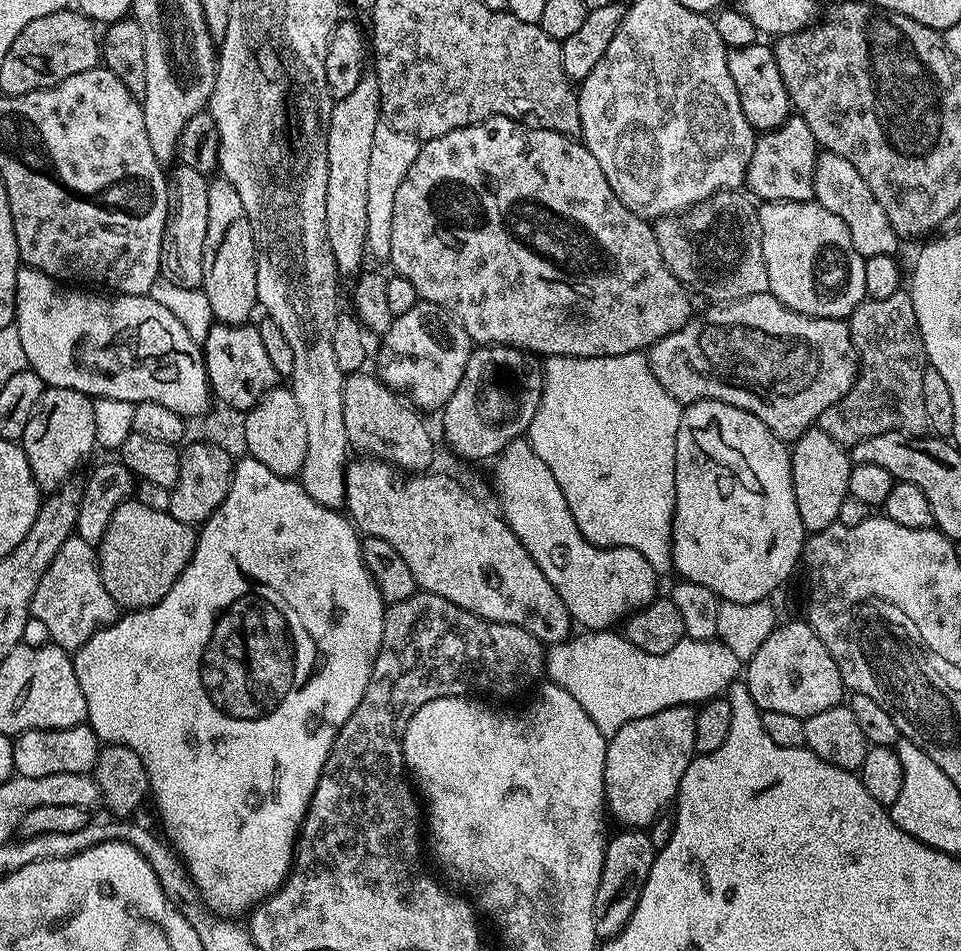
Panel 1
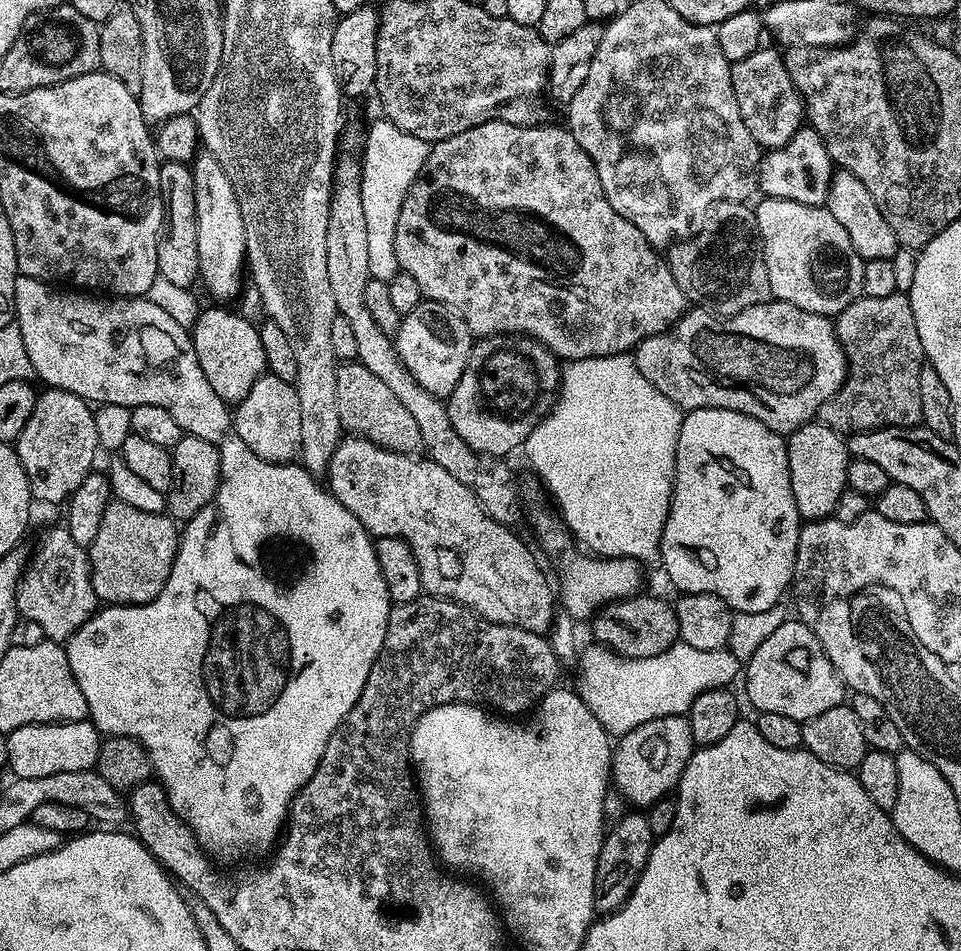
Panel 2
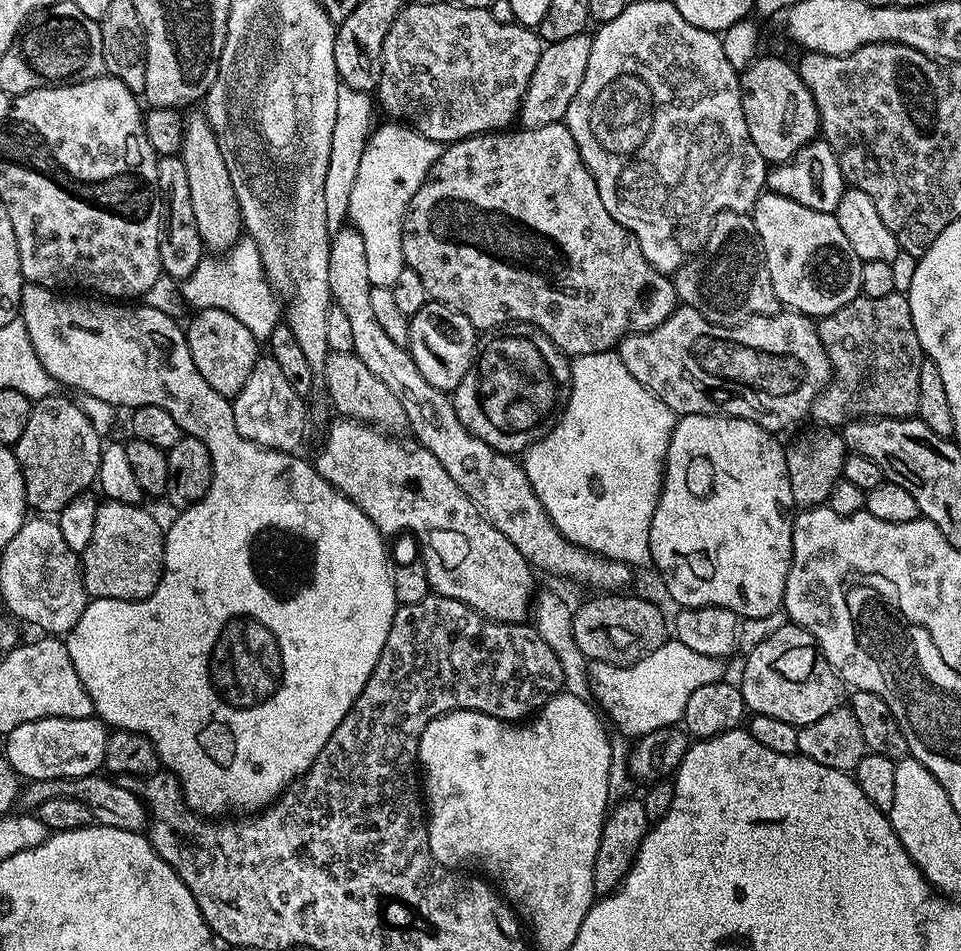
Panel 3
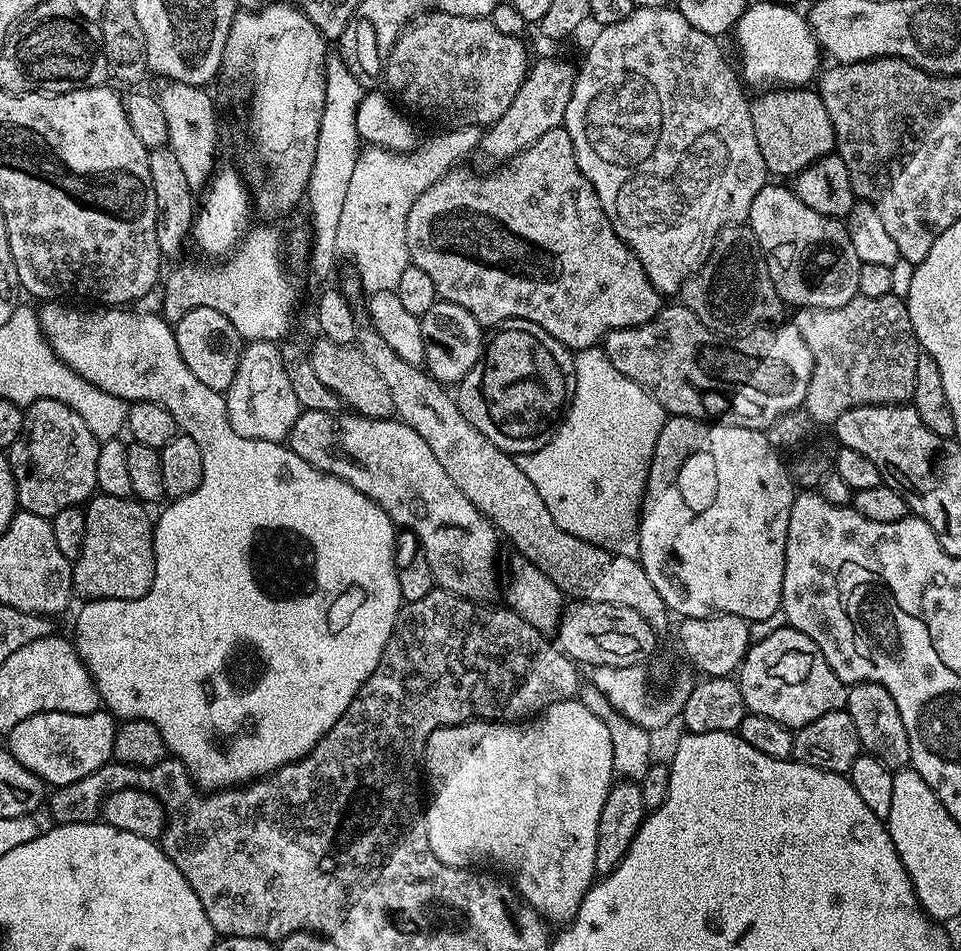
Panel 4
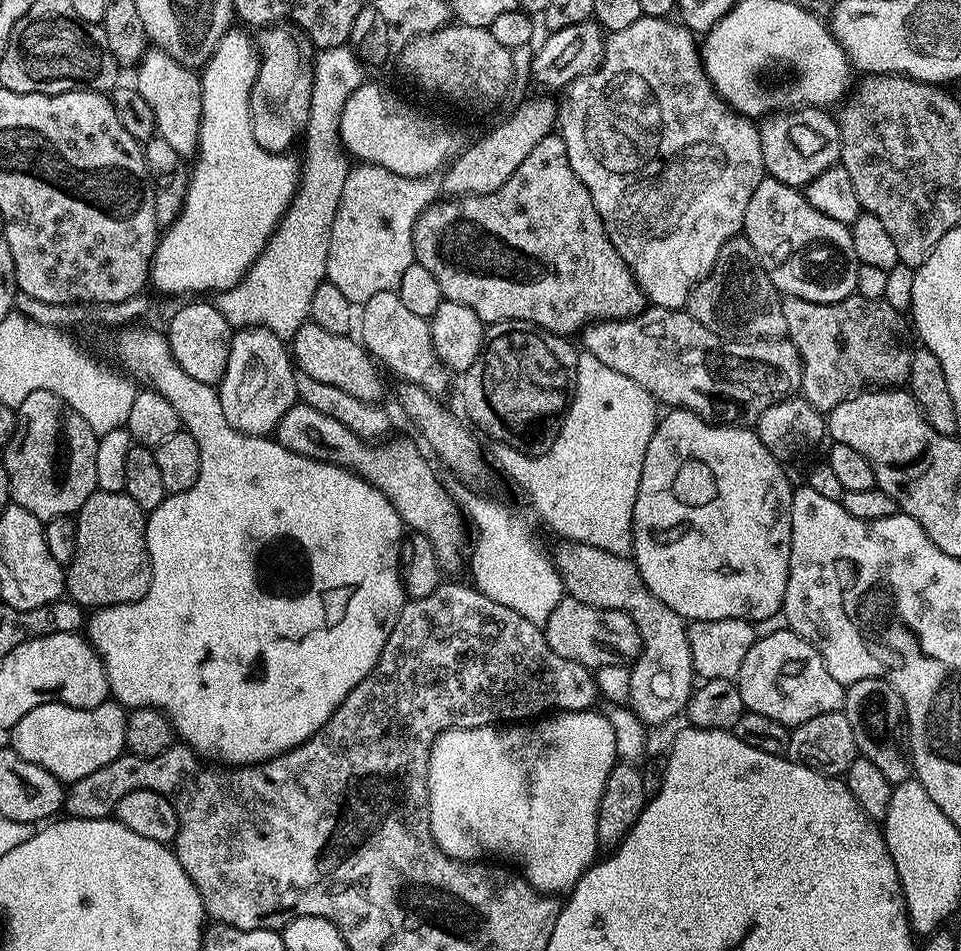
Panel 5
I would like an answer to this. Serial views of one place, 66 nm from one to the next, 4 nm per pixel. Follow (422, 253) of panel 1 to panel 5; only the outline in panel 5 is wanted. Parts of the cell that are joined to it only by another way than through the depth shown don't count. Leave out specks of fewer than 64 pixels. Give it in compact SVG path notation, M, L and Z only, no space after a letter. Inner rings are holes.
M559 134L542 138L542 142L538 142L538 146L530 150L530 154L526 154L522 166L518 166L518 170L514 170L514 174L510 174L510 178L506 178L506 182L498 190L481 196L437 199L436 203L431 204L418 218L412 241L416 255L415 263L426 266L426 270L430 270L430 275L438 281L444 298L450 302L462 302L462 306L470 306L470 310L474 310L474 314L478 314L478 318L483 320L485 325L507 320L525 320L531 324L537 324L539 328L545 328L548 332L568 338L571 337L571 332L579 333L585 326L591 326L601 320L625 320L631 316L637 316L646 307L644 291L637 286L626 262L622 262L622 258L614 250L606 234L606 226L594 206L594 198L590 198L590 190L586 190L578 174L574 174L570 166L570 154L566 154L566 142Z

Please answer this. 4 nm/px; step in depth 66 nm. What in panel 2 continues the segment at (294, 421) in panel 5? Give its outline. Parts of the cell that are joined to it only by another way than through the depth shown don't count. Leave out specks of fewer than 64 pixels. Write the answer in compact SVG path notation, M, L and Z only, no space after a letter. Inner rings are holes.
M348 434L341 439L339 446L334 450L332 461L328 464L326 484L332 496L338 498L338 502L342 502L342 506L346 506L346 510L350 510L350 514L354 514L354 518L358 518L358 522L362 522L362 526L367 530L369 536L373 538L377 536L398 536L412 547L412 553L418 562L418 570L422 574L422 586L427 595L441 596L444 600L453 600L456 604L463 604L464 607L475 612L480 619L489 620L491 624L518 626L531 632L547 633L553 627L554 621L552 619L556 616L556 608L558 612L558 600L554 595L553 585L550 583L550 580L550 585L548 585L548 580L544 577L544 572L540 569L539 562L536 561L537 553L535 551L532 553L512 533L515 531L509 525L499 524L494 518L490 518L490 514L480 505L478 498L474 498L474 494L466 486L462 486L462 482L458 482L458 478L454 478L454 474L449 474L446 470L442 470L442 466L438 466L433 460L427 458L419 460L420 458L416 454L386 450L374 442L363 440L360 436Z

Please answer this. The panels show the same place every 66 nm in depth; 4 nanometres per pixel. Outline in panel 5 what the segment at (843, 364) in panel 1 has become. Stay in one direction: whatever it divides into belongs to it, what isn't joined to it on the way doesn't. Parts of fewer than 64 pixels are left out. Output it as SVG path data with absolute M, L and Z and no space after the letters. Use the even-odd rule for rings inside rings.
M645 307L637 316L625 320L601 320L585 327L583 351L589 352L598 362L626 374L642 386L661 405L669 409L684 408L702 419L729 426L752 426L770 406L795 397L800 392L804 367L798 350L791 340L741 340L725 342L721 336L706 330L686 310Z

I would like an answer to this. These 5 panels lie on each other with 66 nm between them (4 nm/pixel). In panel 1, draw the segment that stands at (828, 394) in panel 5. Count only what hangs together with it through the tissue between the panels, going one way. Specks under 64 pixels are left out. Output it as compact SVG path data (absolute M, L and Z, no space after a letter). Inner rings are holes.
M901 290L890 294L890 298L870 300L865 298L852 315L847 317L852 345L856 348L858 371L854 386L834 406L827 408L818 421L818 427L834 442L851 446L874 434L904 432L907 436L923 436L929 431L926 422L926 405L922 399L922 374L926 367L924 343L918 330L918 322L912 305L912 293Z

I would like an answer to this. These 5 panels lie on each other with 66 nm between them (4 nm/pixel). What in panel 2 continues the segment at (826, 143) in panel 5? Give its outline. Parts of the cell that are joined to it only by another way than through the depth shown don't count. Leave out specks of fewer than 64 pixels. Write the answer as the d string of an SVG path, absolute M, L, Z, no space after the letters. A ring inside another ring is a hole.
M761 46L741 60L731 61L731 65L738 114L742 114L746 130L750 130L750 138L754 138L754 142L764 150L786 146L796 131L805 127L806 113L804 100L786 70L783 55L772 48Z

